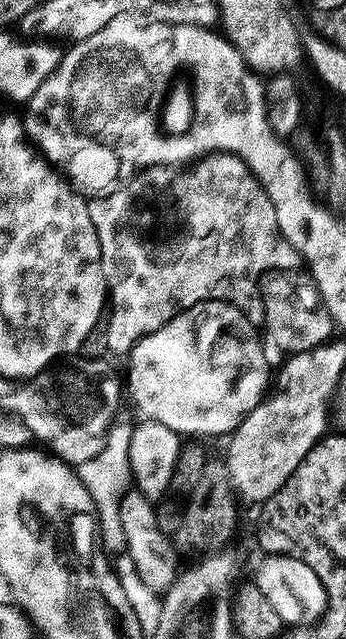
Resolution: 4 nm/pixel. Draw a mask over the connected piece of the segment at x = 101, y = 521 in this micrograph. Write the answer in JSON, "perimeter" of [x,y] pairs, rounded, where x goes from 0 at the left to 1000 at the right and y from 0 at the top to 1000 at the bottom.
{"perimeter":[[[347,640],[324,656],[309,673],[303,698],[269,718],[223,731],[231,751],[263,776],[277,793],[283,814],[283,842],[295,858],[321,869],[353,867],[361,862],[361,836],[350,815],[350,784],[379,759],[376,740],[376,693],[396,659],[384,656],[382,642]]]}

